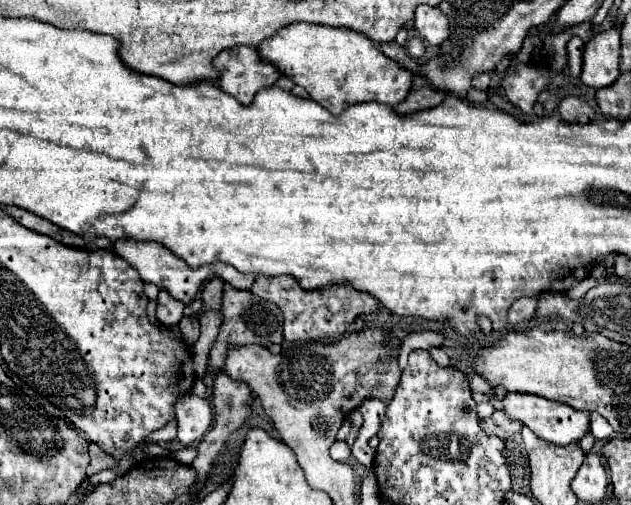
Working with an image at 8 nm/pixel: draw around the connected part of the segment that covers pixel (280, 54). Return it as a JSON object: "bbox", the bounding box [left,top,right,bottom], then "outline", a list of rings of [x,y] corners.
{"bbox":[258,22,412,114],"outline":[[[296,22],[264,40],[258,46],[258,52],[266,62],[278,66],[284,76],[292,78],[312,96],[312,100],[328,108],[332,114],[340,114],[352,104],[372,100],[398,106],[408,96],[412,86],[410,70],[398,66],[382,54],[366,34],[348,28]]]}

